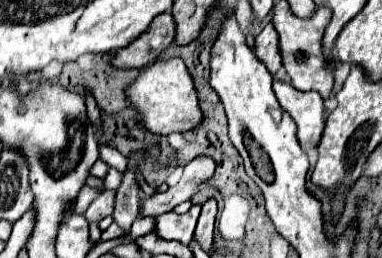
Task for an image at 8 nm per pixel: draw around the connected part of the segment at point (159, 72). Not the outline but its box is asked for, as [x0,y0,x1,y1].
[126,59,202,135]

